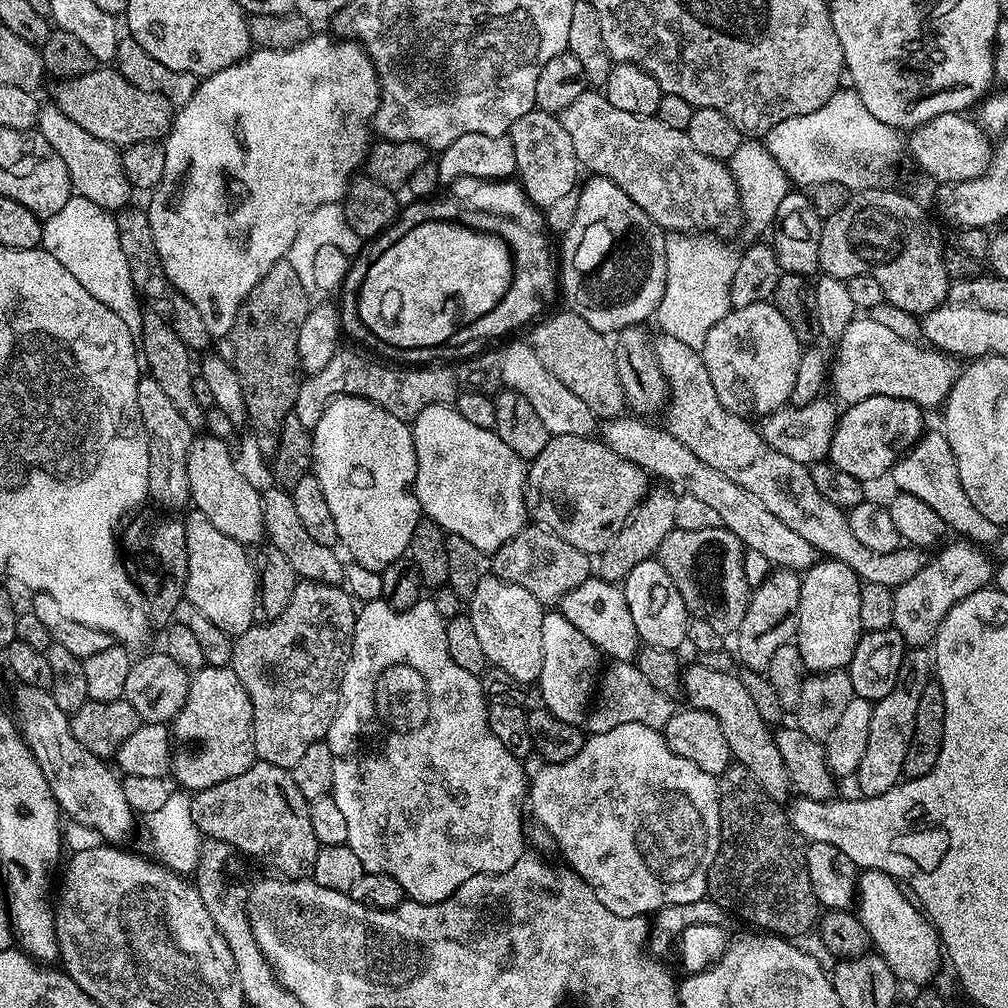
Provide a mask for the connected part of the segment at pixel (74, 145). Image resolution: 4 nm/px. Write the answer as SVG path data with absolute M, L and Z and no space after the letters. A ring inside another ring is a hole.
M48 102L41 107L36 128L54 146L54 154L62 158L62 163L66 165L66 174L70 174L70 182L75 195L82 198L90 198L94 206L105 208L110 213L117 213L121 208L129 207L128 200L134 195L132 183L126 178L126 172L122 170L120 152L117 145L102 142L102 138L94 138L87 130L82 130L78 122L71 118L66 118L62 110L56 107L55 103Z

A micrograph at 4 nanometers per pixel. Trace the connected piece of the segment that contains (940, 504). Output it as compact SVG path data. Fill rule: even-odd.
M925 431L903 456L901 456L890 473L896 488L904 493L913 494L914 497L929 503L931 507L946 522L949 531L965 538L971 543L989 546L1002 532L1001 527L983 517L970 498L966 490L962 489L962 482L958 475L958 466L954 459L950 444L946 441L943 431Z

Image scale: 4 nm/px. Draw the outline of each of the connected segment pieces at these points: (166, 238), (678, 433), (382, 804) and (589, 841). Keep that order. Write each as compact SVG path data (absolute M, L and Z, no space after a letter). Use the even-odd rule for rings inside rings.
M313 34L306 42L286 50L256 48L234 66L226 66L226 70L218 70L218 74L203 77L197 83L194 98L179 105L178 111L173 115L172 129L163 141L166 150L166 170L162 170L162 182L151 193L152 201L146 204L146 211L150 218L150 230L154 230L154 246L168 275L168 282L179 295L186 297L190 302L195 302L196 292L200 292L200 296L212 296L212 292L216 292L212 300L220 300L220 308L228 312L224 296L241 296L245 300L250 290L264 277L266 270L270 270L274 262L285 259L290 244L306 216L323 204L340 204L349 184L359 173L356 171L359 168L361 171L362 165L367 161L370 121L380 105L380 79L376 76L372 60L359 44L347 38L329 36Z
M661 335L659 339L654 344L656 357L660 359L662 372L668 379L670 391L666 428L674 438L678 438L678 442L682 442L682 446L690 446L690 451L699 460L706 462L706 466L714 466L714 470L722 470L722 474L726 474L730 482L754 494L754 498L758 498L758 502L762 502L762 506L766 506L766 510L770 510L774 518L786 522L786 526L790 526L794 534L806 538L806 542L810 542L810 546L814 546L817 553L823 554L830 560L846 562L846 566L854 570L854 574L861 582L895 590L898 586L902 586L902 582L910 582L910 578L914 578L914 574L922 570L926 556L921 549L901 546L890 550L890 554L878 554L878 550L870 550L867 546L862 546L862 542L858 542L858 538L854 538L850 530L847 511L834 506L834 502L826 502L826 498L818 494L818 486L814 486L814 478L809 465L794 462L794 458L786 458L786 454L778 454L778 450L771 448L761 438L757 425L751 419L726 410L722 402L718 402L718 393L714 390L714 382L710 382L710 373L706 371L703 355L697 349L686 346L686 342L678 342L678 338Z
M421 598L412 608L397 610L385 604L383 599L365 603L356 613L356 625L352 631L350 651L346 656L344 671L340 678L340 705L330 726L326 741L333 755L333 786L330 795L338 802L338 810L346 818L348 845L358 854L358 862L366 872L384 874L394 878L405 897L419 904L442 902L466 878L493 876L510 870L514 862L525 855L524 830L520 826L520 803L526 800L526 777L521 757L510 754L502 742L498 742L488 721L489 701L484 694L481 677L462 670L462 666L450 658L446 650L446 621L439 616L431 599Z
M626 722L622 726L614 726L614 730L591 733L585 739L582 750L574 754L574 758L557 764L545 764L542 770L538 770L536 776L531 777L530 804L531 800L532 812L536 815L537 822L556 839L556 844L560 847L565 862L568 863L565 865L591 886L598 902L602 902L606 910L614 910L614 914L619 916L647 917L662 907L705 899L708 890L708 871L720 849L720 785L717 777L706 774L706 770L694 766L690 758L674 754L674 750L670 750L670 746L664 740L663 731L642 726L638 722Z

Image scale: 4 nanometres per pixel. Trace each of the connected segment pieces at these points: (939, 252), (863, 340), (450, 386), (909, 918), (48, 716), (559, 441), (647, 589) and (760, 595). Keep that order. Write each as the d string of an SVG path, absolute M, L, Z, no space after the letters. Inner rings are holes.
M868 188L865 192L852 192L846 206L823 221L818 242L820 272L845 282L858 274L870 274L870 278L876 279L882 286L884 299L889 305L893 304L898 311L919 317L939 308L948 299L950 281L944 265L946 244L940 241L939 230L932 225L931 218L924 213L918 201L892 191L888 188Z
M872 318L852 320L838 342L840 361L837 364L835 361L830 368L830 388L836 391L835 399L847 406L871 396L885 396L909 400L922 410L939 409L960 376L961 365L956 365L959 363L953 357L931 346L919 348L903 340L890 325L880 320L868 319Z
M337 350L334 358L330 358L330 362L326 362L323 370L309 375L301 383L294 414L298 418L298 422L302 422L302 426L306 426L310 430L315 428L318 418L322 418L325 408L337 396L357 396L363 400L369 400L382 406L382 410L394 414L394 418L411 422L415 420L418 413L426 410L426 406L451 405L458 395L458 381L456 373L451 367L393 366L391 363L381 362L363 351L360 352Z
M873 868L861 871L858 876L858 904L859 900L858 915L862 926L870 934L872 948L886 962L886 966L890 966L897 981L904 983L905 980L915 986L935 981L932 979L940 968L940 960L942 964L940 935L897 880Z
M21 683L15 687L16 693L10 703L11 715L38 766L42 766L42 774L46 774L46 782L61 813L69 821L96 828L105 839L122 837L131 826L134 813L130 802L126 802L121 777L111 767L108 769L101 757L86 750L86 746L74 738L69 713L58 710L49 689Z
M549 435L542 454L527 465L524 507L539 527L566 538L578 550L599 554L610 546L614 534L630 518L630 510L648 493L650 480L647 479L644 469L614 454L603 439Z
M653 558L647 560L646 562L638 562L638 566L634 566L634 570L630 570L630 574L627 578L622 582L622 587L624 589L624 593L626 594L626 606L630 606L630 615L634 617L634 626L638 630L638 634L640 635L641 641L647 647L650 648L670 648L673 650L679 649L679 644L682 645L688 639L688 622L690 619L690 613L688 611L688 607L686 606L686 602L682 602L682 594L678 594L678 586L674 586L674 582L670 582L670 574L666 574L666 570L662 570L662 566L660 565L659 560Z
M790 568L769 571L767 578L757 588L751 589L746 614L734 633L736 652L745 669L763 673L778 646L789 643L796 635L800 621L800 582L802 576Z

